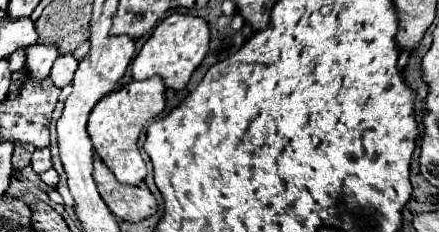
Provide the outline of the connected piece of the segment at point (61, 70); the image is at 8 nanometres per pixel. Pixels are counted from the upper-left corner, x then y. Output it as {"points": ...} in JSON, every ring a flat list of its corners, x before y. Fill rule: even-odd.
{"points":[[70,54,60,56,60,58,56,58,56,62,52,66,50,78,58,88,64,88,64,86,68,86,72,82,72,76,74,76,76,68,78,68,78,60,74,56,70,56]]}

